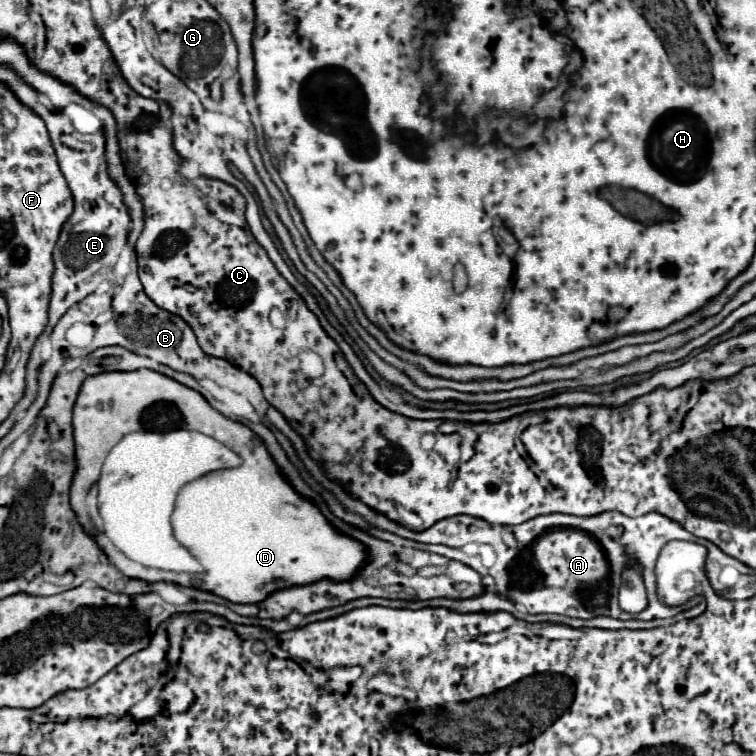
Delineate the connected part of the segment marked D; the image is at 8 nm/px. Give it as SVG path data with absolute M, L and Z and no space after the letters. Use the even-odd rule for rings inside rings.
M134 370L134 372L104 372L96 374L84 380L82 390L78 394L78 400L74 404L74 440L76 440L76 460L78 468L72 480L70 490L70 504L76 512L80 524L84 530L96 538L98 546L104 550L104 554L110 558L110 562L128 578L138 578L146 582L174 582L180 586L192 586L200 590L208 590L220 598L226 598L234 604L252 604L252 602L264 602L272 590L282 590L284 586L306 586L308 582L320 582L320 578L352 578L356 574L356 566L364 562L364 546L356 542L356 538L348 538L346 534L336 534L332 526L328 526L328 520L320 512L320 508L300 496L286 476L280 472L278 464L270 456L268 448L256 436L248 426L234 422L220 412L216 412L202 394L196 390L164 376L154 370ZM168 430L196 430L202 432L236 454L244 458L244 464L240 468L228 468L222 470L222 478L212 478L212 474L206 474L204 478L198 478L190 484L186 484L176 502L176 510L172 514L171 522L176 539L204 566L204 574L180 574L180 572L166 572L166 570L154 570L148 566L142 566L138 562L132 562L126 558L102 532L102 518L98 514L98 490L96 482L104 464L104 458L108 456L108 450L120 442L130 432L168 432Z

